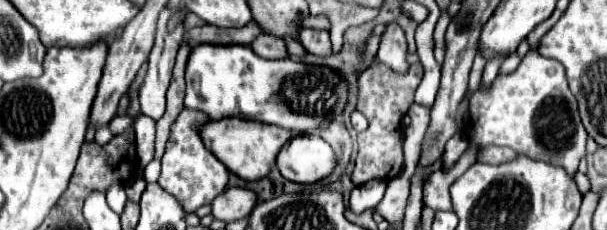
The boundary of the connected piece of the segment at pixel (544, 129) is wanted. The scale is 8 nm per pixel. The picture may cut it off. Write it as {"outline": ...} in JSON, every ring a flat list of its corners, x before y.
{"outline":[[528,51,514,73,498,75,490,87,478,85,476,91,468,93,468,115,470,115,470,127,464,135,468,137,468,143,476,147,476,159,488,145,512,147,518,155,526,155,550,165,560,165,574,179,578,171,578,163,586,155,588,135,580,121,576,99,568,89,564,67,554,59,542,57,538,51]]}

